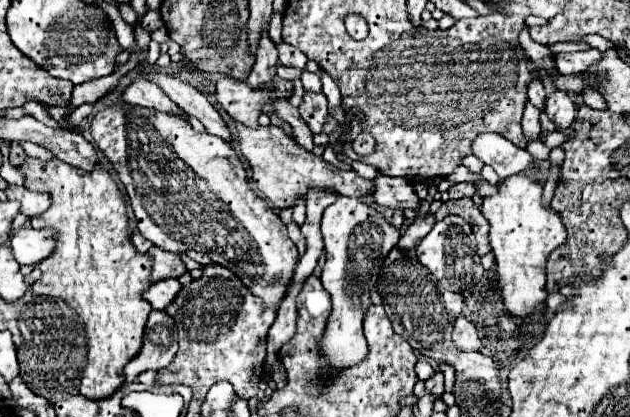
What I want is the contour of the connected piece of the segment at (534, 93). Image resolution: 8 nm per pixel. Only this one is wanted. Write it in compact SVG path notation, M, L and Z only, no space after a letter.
M533 78L533 80L531 80L531 84L529 84L529 88L527 88L527 96L529 96L529 100L531 100L537 108L543 110L543 106L545 106L545 92L543 92L543 84L539 82L539 78Z

